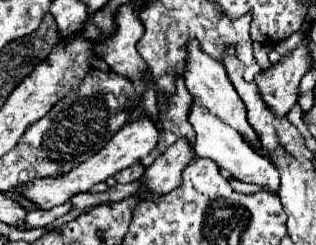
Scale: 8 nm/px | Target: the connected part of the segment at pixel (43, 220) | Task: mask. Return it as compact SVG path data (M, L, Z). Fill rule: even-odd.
M68 201L68 205L58 205L56 209L48 209L48 213L40 213L40 211L30 211L28 213L28 221L26 225L32 229L32 227L46 227L50 223L54 223L58 217L64 217L66 213L70 213L72 209L72 203Z

